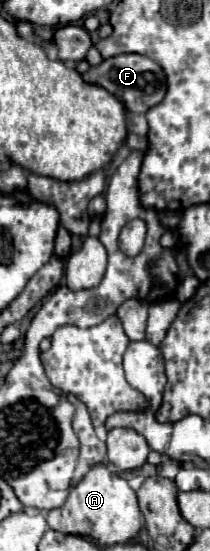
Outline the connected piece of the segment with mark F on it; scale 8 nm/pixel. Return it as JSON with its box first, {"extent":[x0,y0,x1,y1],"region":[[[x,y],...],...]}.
{"extent":[84,53,166,113],"region":[[[122,53],[110,59],[104,59],[100,65],[90,67],[84,73],[84,79],[88,83],[96,83],[104,87],[106,91],[110,91],[114,97],[118,97],[126,105],[130,113],[146,113],[150,107],[158,105],[166,95],[166,75],[162,67],[156,61],[136,53]]]}

